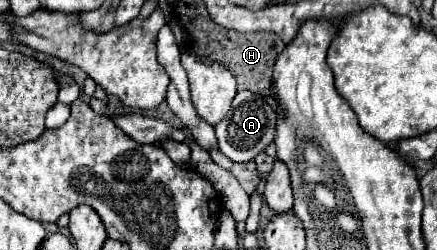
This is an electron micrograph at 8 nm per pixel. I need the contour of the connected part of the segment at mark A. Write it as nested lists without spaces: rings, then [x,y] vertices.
[[[239,91],[233,99],[231,111],[225,115],[221,123],[215,125],[215,133],[223,155],[227,155],[233,161],[247,163],[253,161],[257,153],[265,151],[265,147],[275,141],[275,127],[277,127],[277,115],[271,109],[271,105],[251,91]]]

